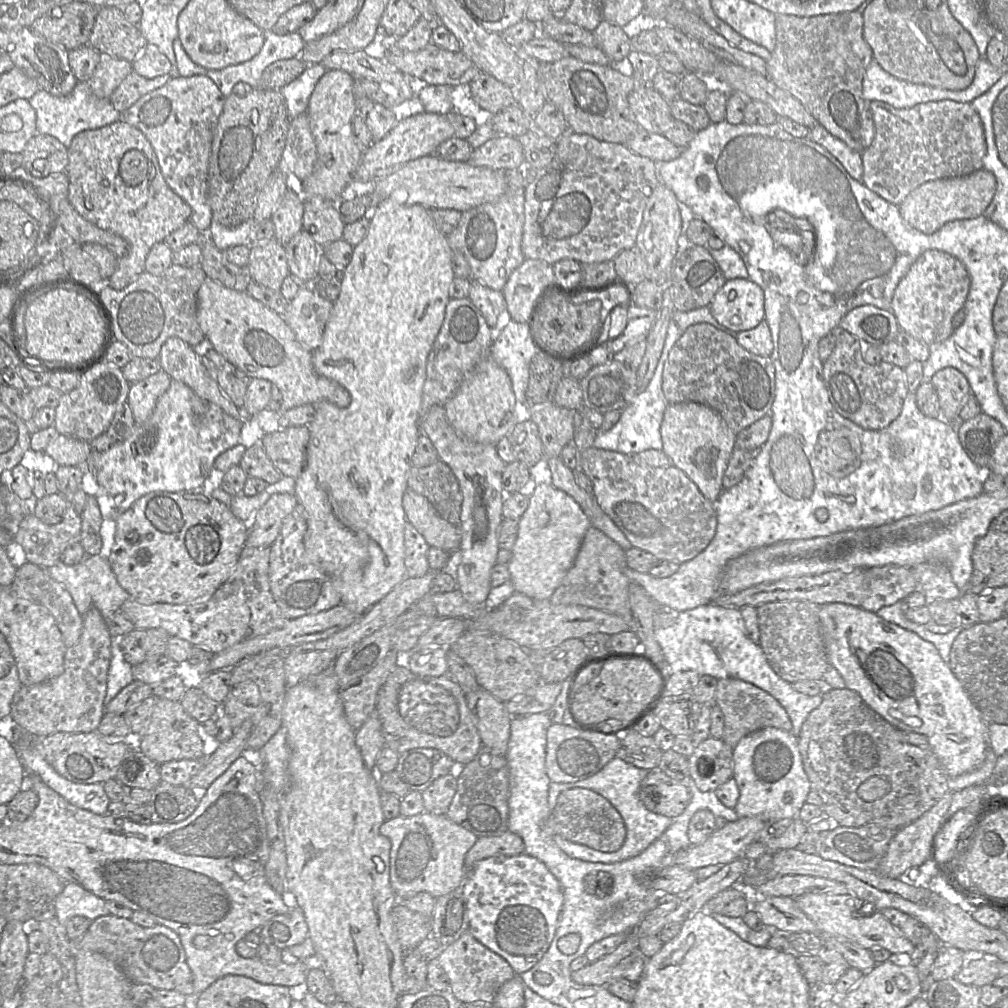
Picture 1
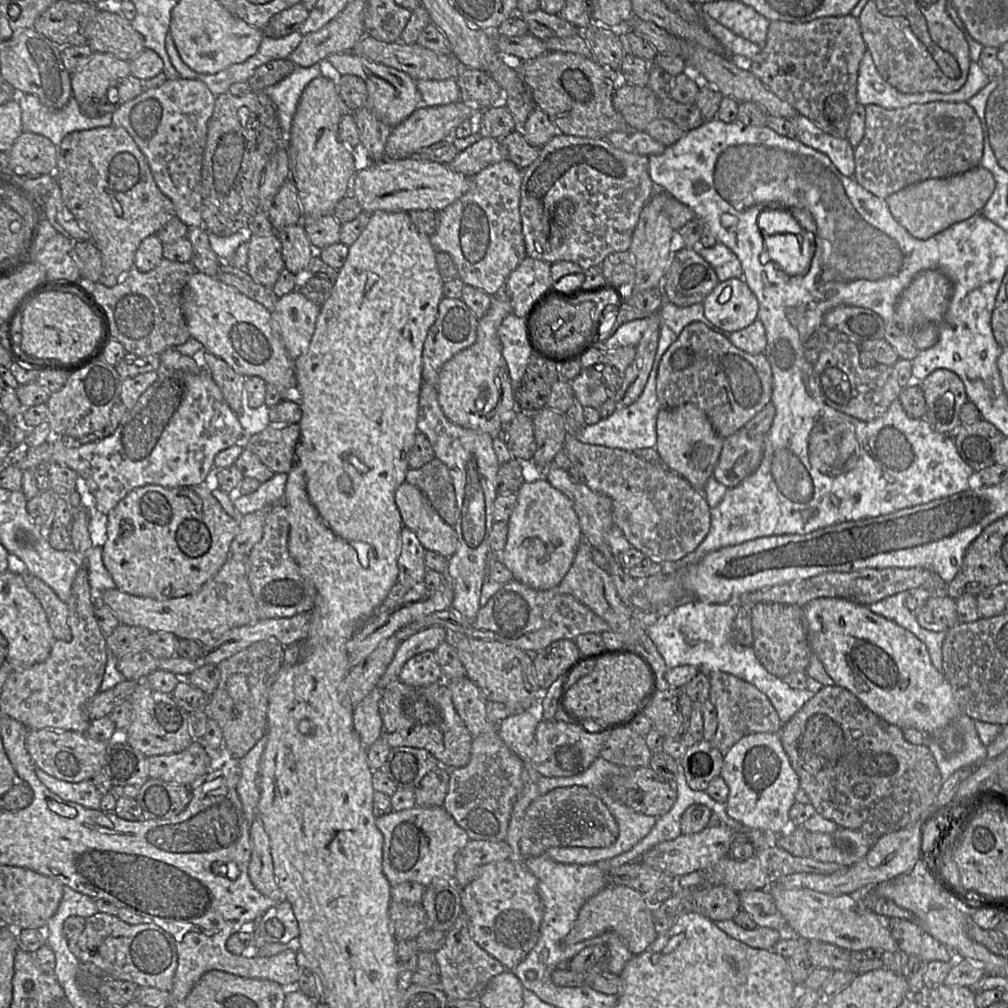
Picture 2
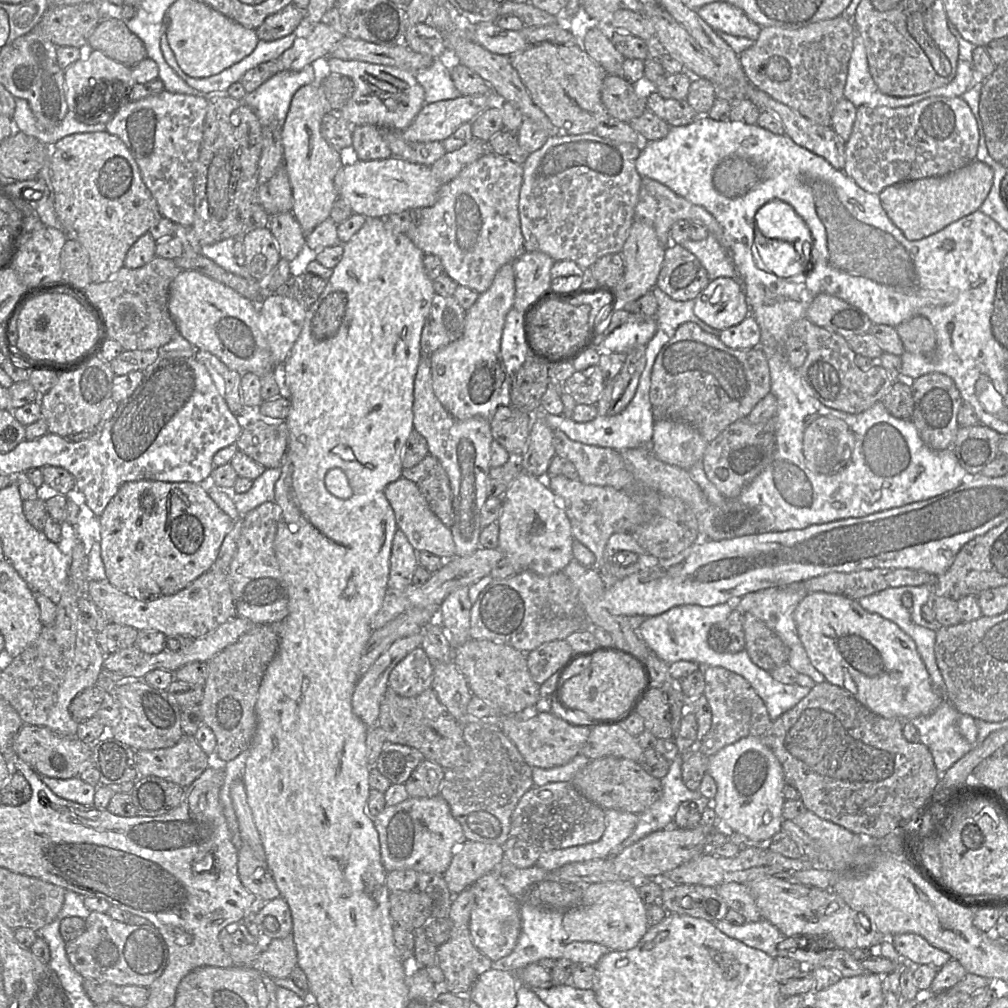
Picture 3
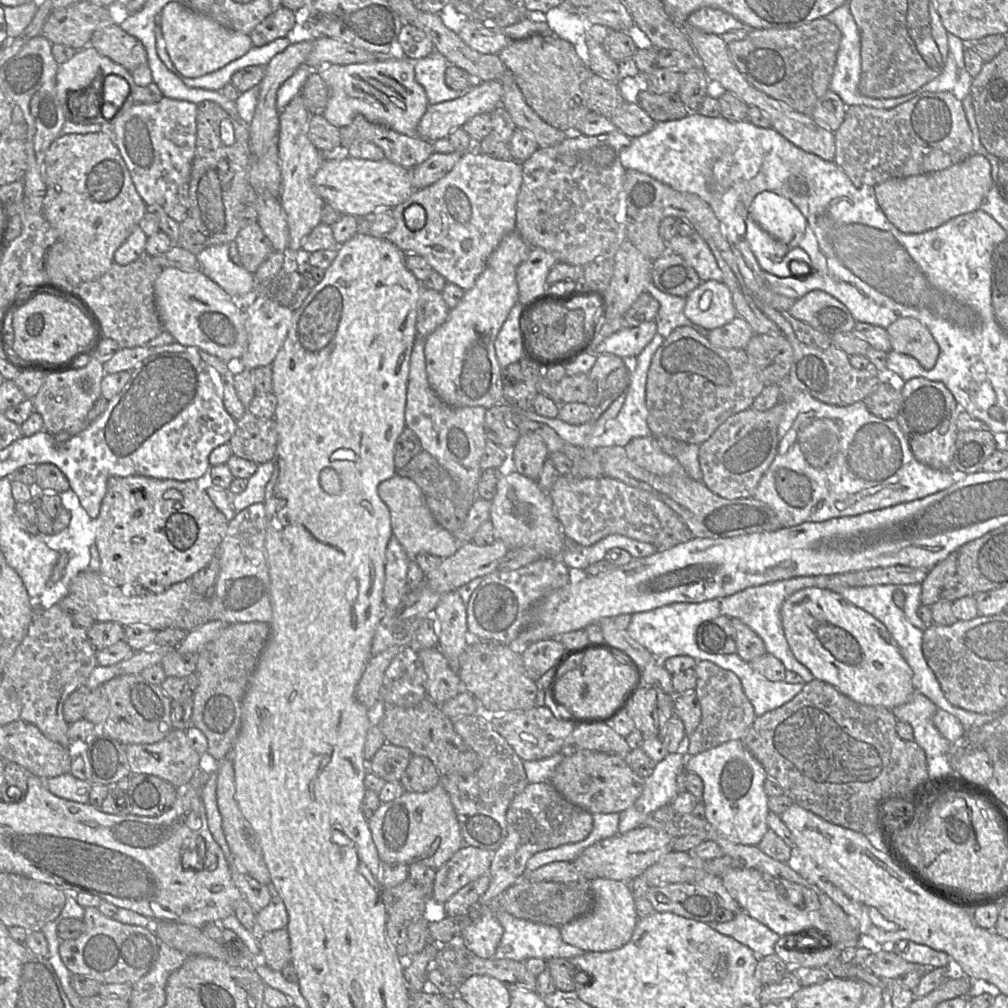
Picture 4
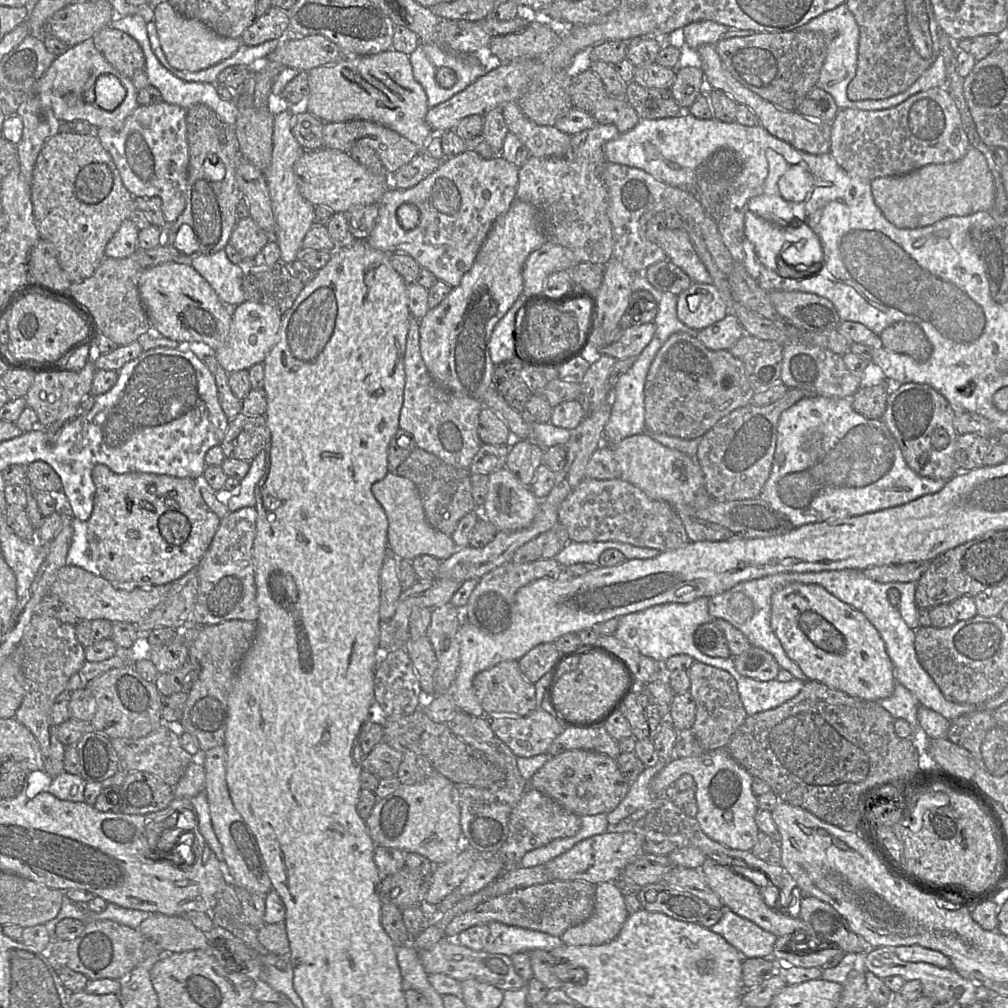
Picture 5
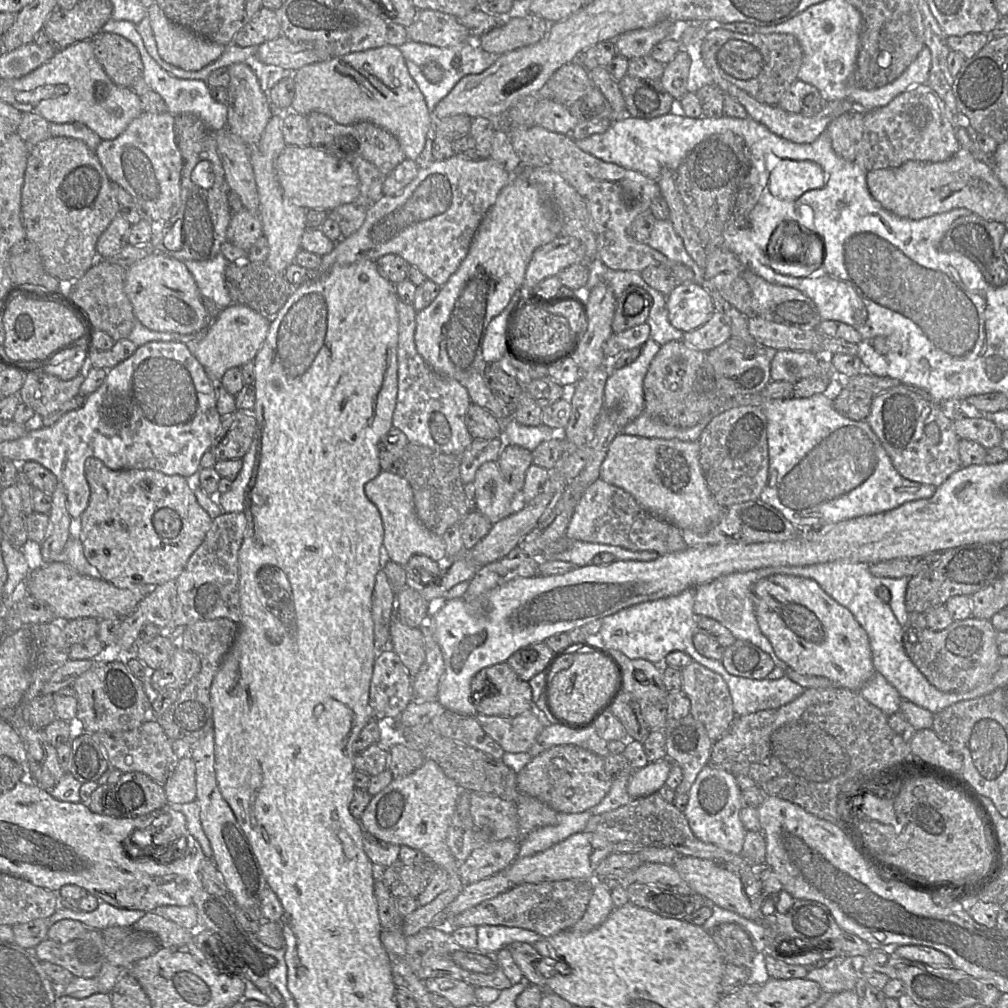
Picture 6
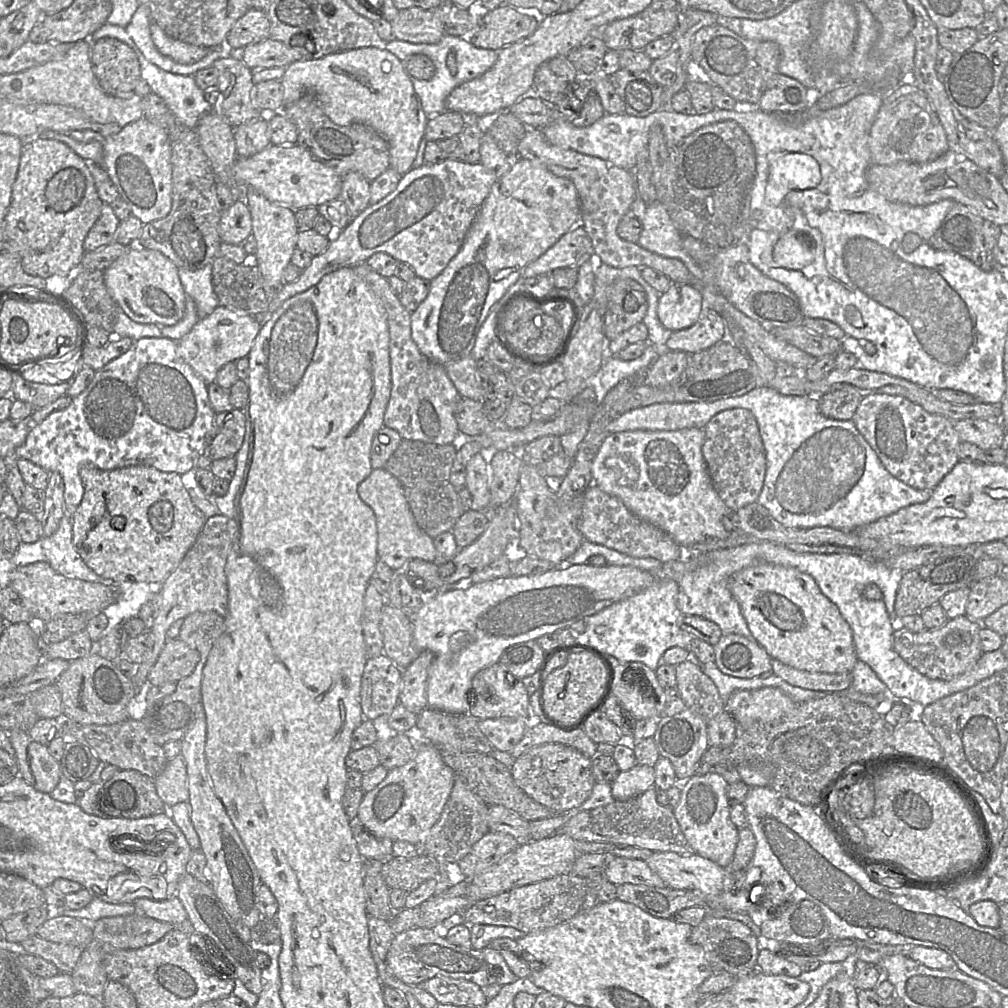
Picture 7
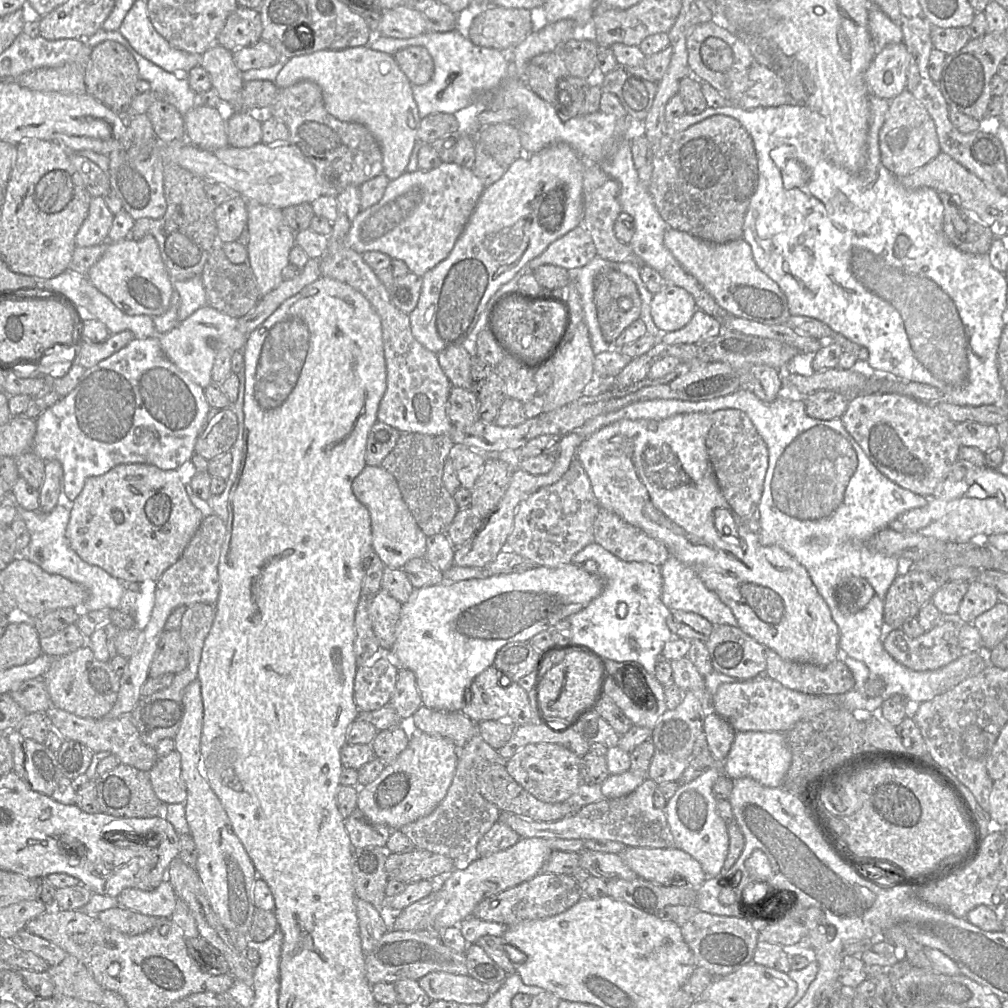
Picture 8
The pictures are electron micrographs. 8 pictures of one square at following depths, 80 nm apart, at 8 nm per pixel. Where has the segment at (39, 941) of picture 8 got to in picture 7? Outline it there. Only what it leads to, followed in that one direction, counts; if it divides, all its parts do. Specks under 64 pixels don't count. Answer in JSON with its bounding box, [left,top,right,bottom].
[20,935,84,974]

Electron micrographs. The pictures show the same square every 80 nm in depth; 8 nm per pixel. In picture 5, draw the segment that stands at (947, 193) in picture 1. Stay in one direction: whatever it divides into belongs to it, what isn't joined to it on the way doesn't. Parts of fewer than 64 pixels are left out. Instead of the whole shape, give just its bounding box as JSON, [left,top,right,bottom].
[870,147,995,229]

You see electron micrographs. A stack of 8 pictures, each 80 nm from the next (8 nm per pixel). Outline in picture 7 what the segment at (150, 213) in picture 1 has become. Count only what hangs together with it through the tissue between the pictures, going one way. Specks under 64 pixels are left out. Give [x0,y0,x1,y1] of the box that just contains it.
[4,137,103,278]

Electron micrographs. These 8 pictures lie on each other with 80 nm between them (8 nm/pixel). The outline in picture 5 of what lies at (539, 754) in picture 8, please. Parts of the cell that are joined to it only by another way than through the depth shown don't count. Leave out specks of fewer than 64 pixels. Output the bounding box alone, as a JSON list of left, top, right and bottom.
[528,749,631,817]

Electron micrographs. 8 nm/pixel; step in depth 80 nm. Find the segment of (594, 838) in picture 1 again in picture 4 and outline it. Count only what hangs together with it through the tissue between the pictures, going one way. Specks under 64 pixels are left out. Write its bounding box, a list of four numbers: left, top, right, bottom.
[478,782,593,905]

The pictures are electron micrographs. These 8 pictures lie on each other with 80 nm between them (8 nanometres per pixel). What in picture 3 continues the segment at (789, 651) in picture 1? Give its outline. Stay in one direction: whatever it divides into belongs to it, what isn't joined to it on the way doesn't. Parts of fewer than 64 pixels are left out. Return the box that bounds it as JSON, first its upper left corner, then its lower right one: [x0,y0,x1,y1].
[744,613,789,672]

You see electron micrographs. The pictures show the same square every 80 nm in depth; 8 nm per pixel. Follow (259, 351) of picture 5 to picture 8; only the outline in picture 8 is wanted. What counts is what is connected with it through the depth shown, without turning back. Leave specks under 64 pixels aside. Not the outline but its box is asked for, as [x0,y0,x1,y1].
[158,305,248,389]

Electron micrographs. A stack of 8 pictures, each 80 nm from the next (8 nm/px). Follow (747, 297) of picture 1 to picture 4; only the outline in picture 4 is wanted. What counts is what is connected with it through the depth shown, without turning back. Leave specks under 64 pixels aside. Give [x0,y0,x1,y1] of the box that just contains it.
[685,281,737,330]

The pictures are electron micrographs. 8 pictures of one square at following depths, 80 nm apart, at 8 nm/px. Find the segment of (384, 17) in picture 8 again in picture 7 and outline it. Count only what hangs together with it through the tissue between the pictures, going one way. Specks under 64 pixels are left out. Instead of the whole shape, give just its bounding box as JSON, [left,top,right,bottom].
[391,8,445,44]

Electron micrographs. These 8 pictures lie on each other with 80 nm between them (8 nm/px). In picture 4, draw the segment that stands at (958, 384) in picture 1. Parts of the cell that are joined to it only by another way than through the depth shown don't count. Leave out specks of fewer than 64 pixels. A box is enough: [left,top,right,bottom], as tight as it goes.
[895,377,959,470]

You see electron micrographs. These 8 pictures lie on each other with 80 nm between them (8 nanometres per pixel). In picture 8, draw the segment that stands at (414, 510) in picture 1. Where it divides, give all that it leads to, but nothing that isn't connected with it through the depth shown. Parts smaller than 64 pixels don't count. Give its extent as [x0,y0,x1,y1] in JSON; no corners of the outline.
[352,465,427,569]

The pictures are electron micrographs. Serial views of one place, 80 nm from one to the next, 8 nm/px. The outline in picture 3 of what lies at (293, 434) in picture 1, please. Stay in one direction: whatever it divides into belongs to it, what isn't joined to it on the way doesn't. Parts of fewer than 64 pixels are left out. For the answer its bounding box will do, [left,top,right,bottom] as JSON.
[236,417,288,468]

